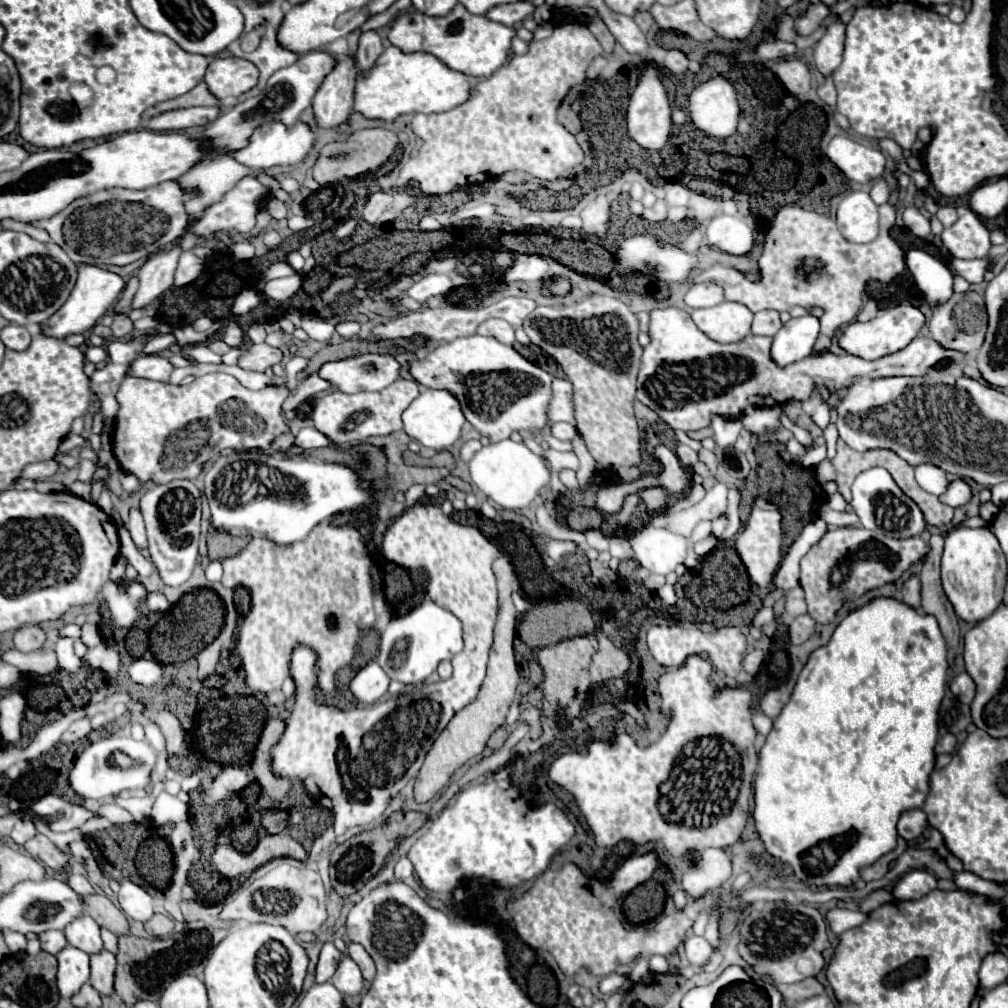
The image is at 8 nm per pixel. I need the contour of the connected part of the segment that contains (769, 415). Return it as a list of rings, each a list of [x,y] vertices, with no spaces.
[[[749,406],[749,411],[741,417],[741,422],[749,433],[755,437],[779,431],[779,417],[783,417],[783,407],[755,407]]]

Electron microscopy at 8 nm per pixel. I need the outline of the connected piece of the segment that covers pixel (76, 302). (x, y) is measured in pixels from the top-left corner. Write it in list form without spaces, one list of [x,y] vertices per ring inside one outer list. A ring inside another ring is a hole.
[[[77,265],[79,269],[79,277],[77,283],[69,295],[69,299],[65,301],[65,305],[61,307],[61,311],[57,311],[57,315],[53,315],[53,319],[47,321],[47,325],[43,325],[43,333],[45,335],[53,335],[53,337],[67,337],[73,333],[85,333],[89,331],[105,313],[109,307],[113,307],[123,289],[125,289],[125,281],[121,275],[95,267],[95,265]]]

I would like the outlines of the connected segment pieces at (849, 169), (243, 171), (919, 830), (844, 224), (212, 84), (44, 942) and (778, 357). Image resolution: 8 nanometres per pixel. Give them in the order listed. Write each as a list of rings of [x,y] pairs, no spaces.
[[[845,135],[835,137],[825,155],[847,175],[847,179],[861,185],[881,177],[885,171],[885,155],[879,149],[865,147]]]
[[[227,155],[193,167],[189,175],[183,175],[179,179],[183,187],[197,187],[203,193],[199,199],[187,203],[189,215],[199,217],[209,205],[217,203],[217,199],[221,199],[221,195],[225,195],[225,191],[229,191],[237,183],[237,179],[245,175],[255,175],[255,171],[249,171],[249,167],[241,167],[241,163],[229,159]]]
[[[913,809],[913,811],[905,811],[897,823],[897,831],[905,841],[915,841],[923,835],[923,831],[927,829],[929,821],[923,809]]]
[[[865,191],[849,193],[837,209],[841,235],[851,243],[871,243],[877,237],[877,205]]]
[[[217,57],[207,67],[205,83],[213,91],[213,95],[217,95],[217,99],[225,99],[229,95],[239,97],[239,95],[251,91],[259,83],[259,69],[251,61],[247,61],[247,59],[239,59],[239,57]]]
[[[45,931],[39,937],[41,937],[41,949],[47,953],[57,955],[67,947],[67,937],[63,931]]]
[[[815,315],[789,319],[775,335],[771,347],[773,361],[783,367],[803,359],[805,355],[811,355],[817,337],[819,337],[819,319]]]

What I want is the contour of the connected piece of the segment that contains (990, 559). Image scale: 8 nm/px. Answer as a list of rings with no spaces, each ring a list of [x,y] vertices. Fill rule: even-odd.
[[[955,527],[953,531],[949,531],[949,535],[945,537],[941,579],[945,595],[963,621],[981,621],[1001,605],[1007,583],[1007,563],[999,539],[991,533],[989,527]]]

